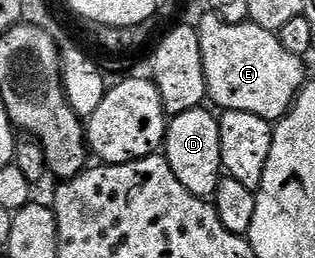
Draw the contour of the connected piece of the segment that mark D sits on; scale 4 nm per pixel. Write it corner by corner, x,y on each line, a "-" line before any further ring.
200,106
185,114
170,117
167,136
163,139
162,151
167,158
177,182
194,196
214,197
215,188
221,179
221,154
219,153
219,121

